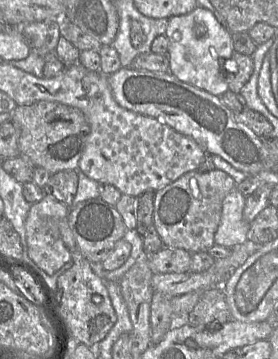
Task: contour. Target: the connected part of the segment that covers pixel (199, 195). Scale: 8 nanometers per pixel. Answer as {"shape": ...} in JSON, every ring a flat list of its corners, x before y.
{"shape":[[218,169,202,173,190,171,155,192,153,226,163,245,190,253,207,252,215,245,214,236,221,220,226,195,237,188,234,179]]}

